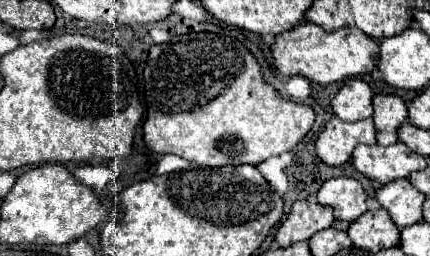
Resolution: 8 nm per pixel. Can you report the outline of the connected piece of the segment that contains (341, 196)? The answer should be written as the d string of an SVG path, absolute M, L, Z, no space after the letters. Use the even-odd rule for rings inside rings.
M333 178L327 180L317 192L317 202L333 206L337 220L355 222L363 212L367 212L367 194L355 178Z

